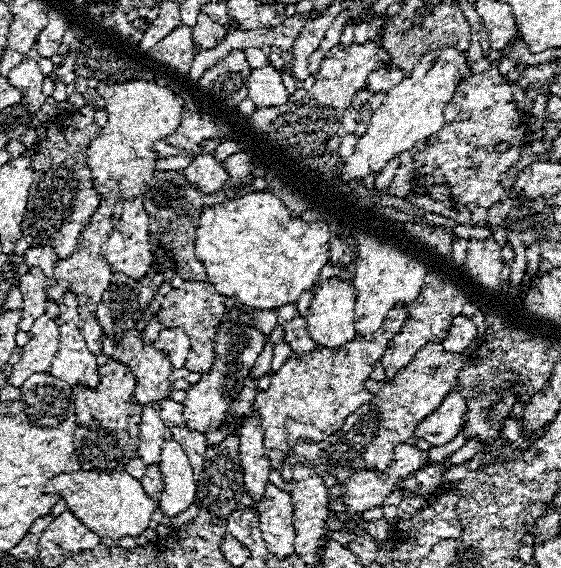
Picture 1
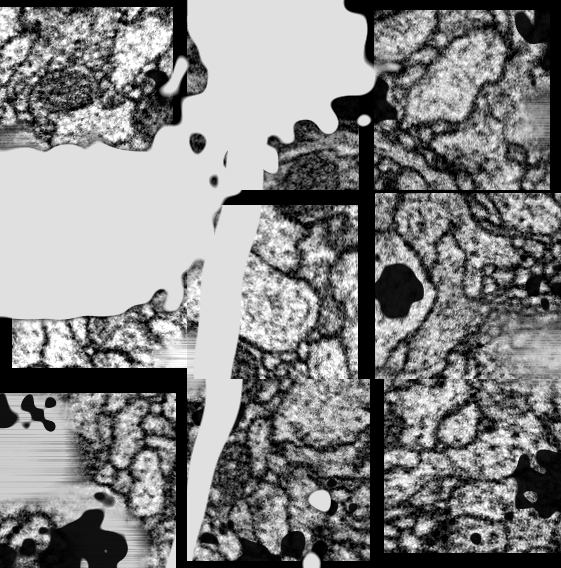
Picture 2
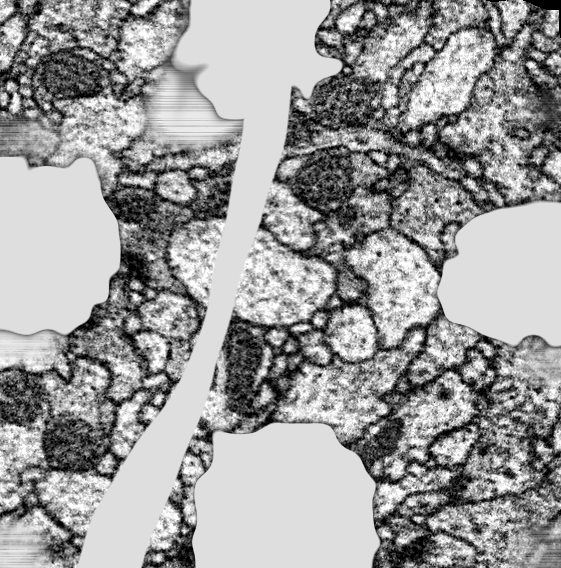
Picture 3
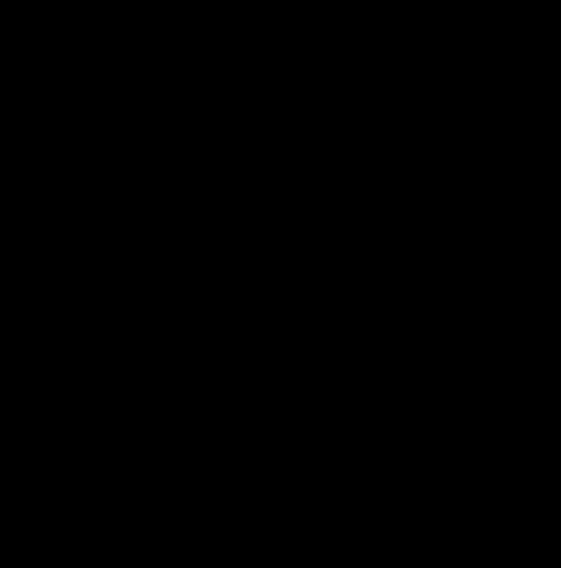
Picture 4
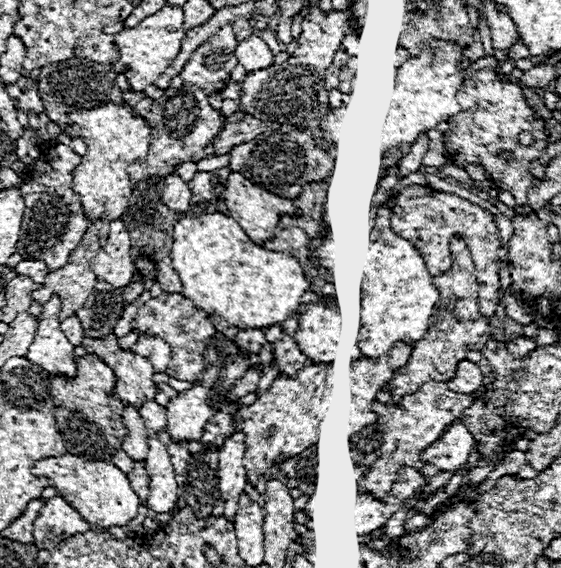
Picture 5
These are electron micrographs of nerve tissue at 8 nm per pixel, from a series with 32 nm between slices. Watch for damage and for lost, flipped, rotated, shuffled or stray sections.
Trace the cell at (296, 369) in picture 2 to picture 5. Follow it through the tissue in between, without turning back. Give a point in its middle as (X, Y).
(287, 356)

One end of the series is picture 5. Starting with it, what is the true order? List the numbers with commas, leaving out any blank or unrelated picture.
5, 1, 3, 2

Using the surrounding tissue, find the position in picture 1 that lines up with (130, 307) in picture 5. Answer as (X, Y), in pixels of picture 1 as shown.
(149, 302)

